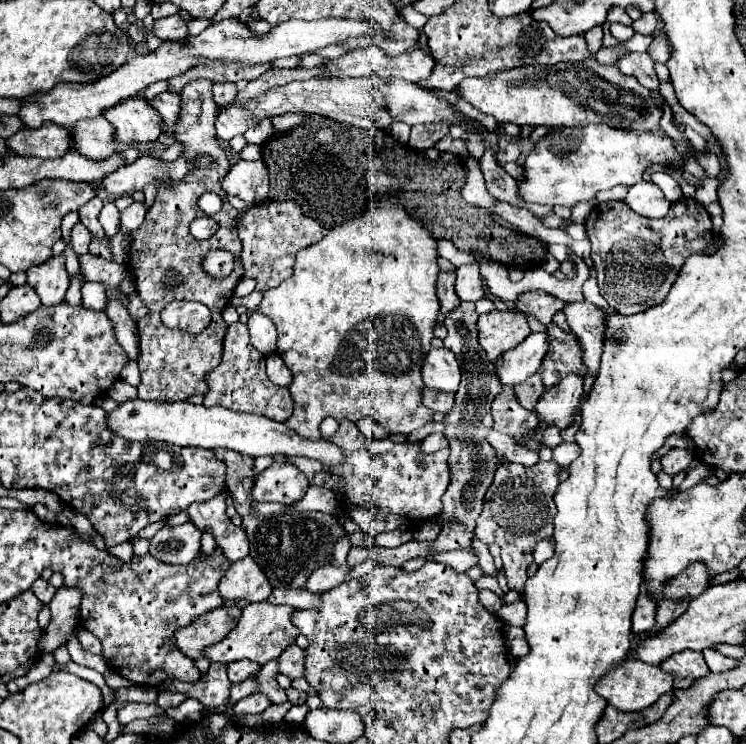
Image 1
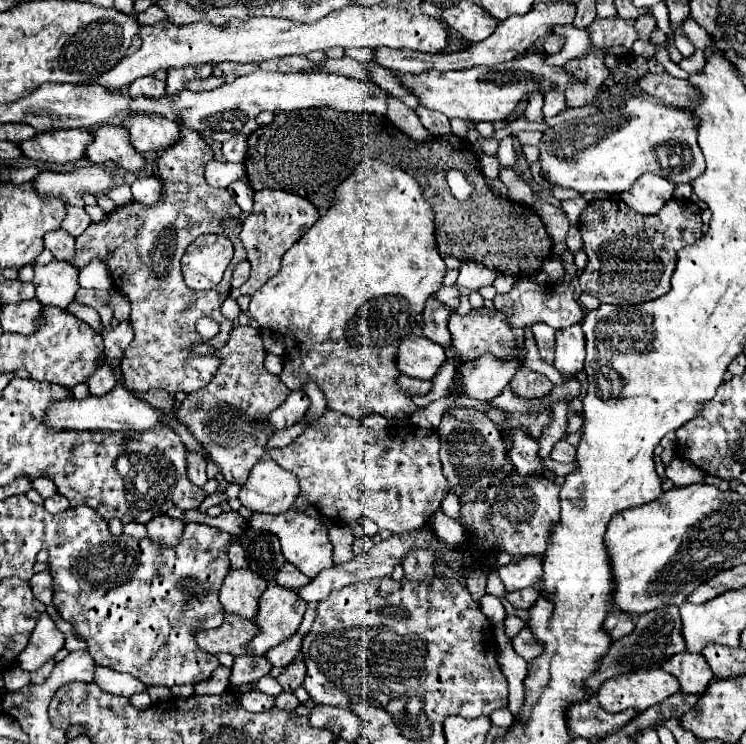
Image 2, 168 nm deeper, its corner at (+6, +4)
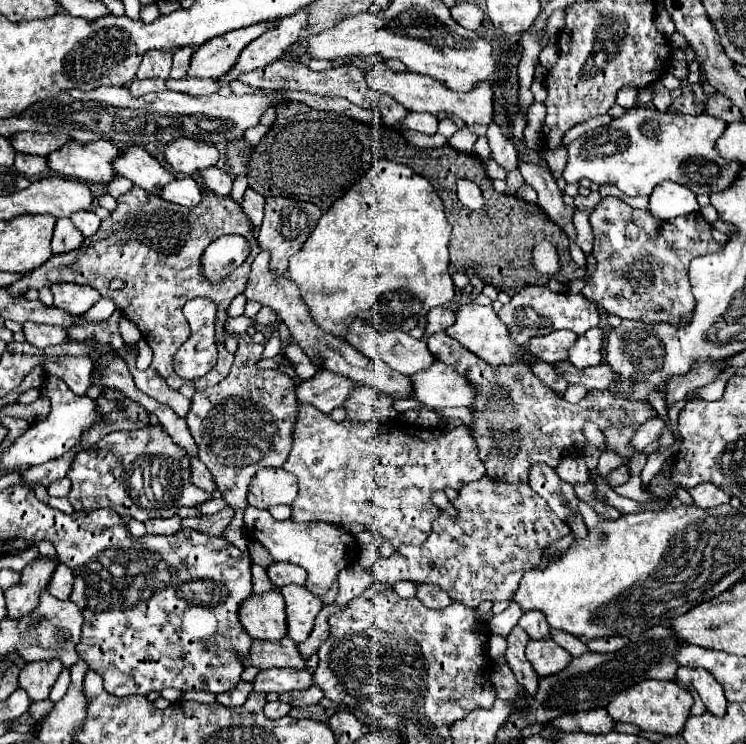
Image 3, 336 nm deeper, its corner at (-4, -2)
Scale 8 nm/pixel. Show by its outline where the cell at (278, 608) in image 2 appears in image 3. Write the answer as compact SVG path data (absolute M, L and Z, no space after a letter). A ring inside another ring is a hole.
M284 586L280 588L286 602L286 620L288 620L288 636L298 644L308 638L314 626L314 618L322 608L322 602L310 594L304 586Z

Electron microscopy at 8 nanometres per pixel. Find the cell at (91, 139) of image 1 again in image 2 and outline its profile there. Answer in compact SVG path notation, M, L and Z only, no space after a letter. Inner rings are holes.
M100 126L94 132L94 142L86 150L86 158L102 166L114 162L126 172L140 172L146 166L146 160L130 144L130 132L122 126Z

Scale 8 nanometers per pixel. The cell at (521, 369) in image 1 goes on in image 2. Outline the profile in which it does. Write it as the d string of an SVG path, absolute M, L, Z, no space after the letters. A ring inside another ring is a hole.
M490 354L480 356L478 360L460 364L460 386L456 388L460 396L474 400L492 400L510 384L520 362L502 362Z

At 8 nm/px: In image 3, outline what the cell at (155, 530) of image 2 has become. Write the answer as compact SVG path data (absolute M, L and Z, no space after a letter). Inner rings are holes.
M174 516L174 518L164 518L164 520L150 520L146 522L146 532L148 534L162 534L162 536L170 536L170 534L176 534L182 526L180 526L182 518L180 516Z

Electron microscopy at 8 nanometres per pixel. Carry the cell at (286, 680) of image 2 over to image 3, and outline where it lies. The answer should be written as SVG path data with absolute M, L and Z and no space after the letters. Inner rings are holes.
M310 686L306 690L294 690L294 692L282 692L280 700L290 704L290 706L312 706L322 700L322 690L318 686Z

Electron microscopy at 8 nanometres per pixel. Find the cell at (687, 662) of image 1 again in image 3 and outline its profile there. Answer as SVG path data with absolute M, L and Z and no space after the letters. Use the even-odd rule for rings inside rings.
M678 668L676 680L694 688L698 692L698 696L702 698L704 706L708 712L720 716L726 712L726 696L722 686L716 682L716 678L706 672L704 668Z

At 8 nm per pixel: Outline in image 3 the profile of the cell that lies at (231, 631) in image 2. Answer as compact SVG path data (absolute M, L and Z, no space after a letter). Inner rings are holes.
M288 636L268 642L268 640L252 640L250 654L242 658L244 666L256 666L260 670L266 668L306 668L306 660L298 654L296 642L290 642Z

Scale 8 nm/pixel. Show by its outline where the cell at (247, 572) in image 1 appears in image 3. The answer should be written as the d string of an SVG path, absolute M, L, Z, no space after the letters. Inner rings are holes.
M280 590L250 594L238 610L244 630L258 640L278 640L286 636L286 612Z

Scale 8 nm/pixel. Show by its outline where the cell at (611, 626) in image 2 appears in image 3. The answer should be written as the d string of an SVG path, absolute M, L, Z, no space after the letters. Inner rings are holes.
M608 636L608 638L592 638L586 642L586 646L592 650L592 652L614 652L614 650L620 650L622 646L628 644L628 638L622 638L622 636Z

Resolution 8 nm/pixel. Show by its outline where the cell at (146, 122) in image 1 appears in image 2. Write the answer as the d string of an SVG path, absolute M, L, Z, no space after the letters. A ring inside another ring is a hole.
M130 116L124 126L130 132L130 142L138 152L166 150L180 138L180 128L164 116Z

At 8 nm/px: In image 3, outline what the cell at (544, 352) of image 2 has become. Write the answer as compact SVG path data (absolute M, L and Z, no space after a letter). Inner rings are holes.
M554 330L544 336L530 338L530 352L544 362L560 362L568 358L570 346L576 342L576 334L572 330Z

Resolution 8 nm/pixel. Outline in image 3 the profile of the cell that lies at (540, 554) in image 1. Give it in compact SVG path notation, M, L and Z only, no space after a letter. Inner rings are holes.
M512 600L510 606L508 606L504 612L492 616L492 620L488 622L490 630L492 630L494 634L502 634L502 636L506 636L506 634L518 624L518 618L522 616L522 608L518 608L518 606L520 606L520 604Z

